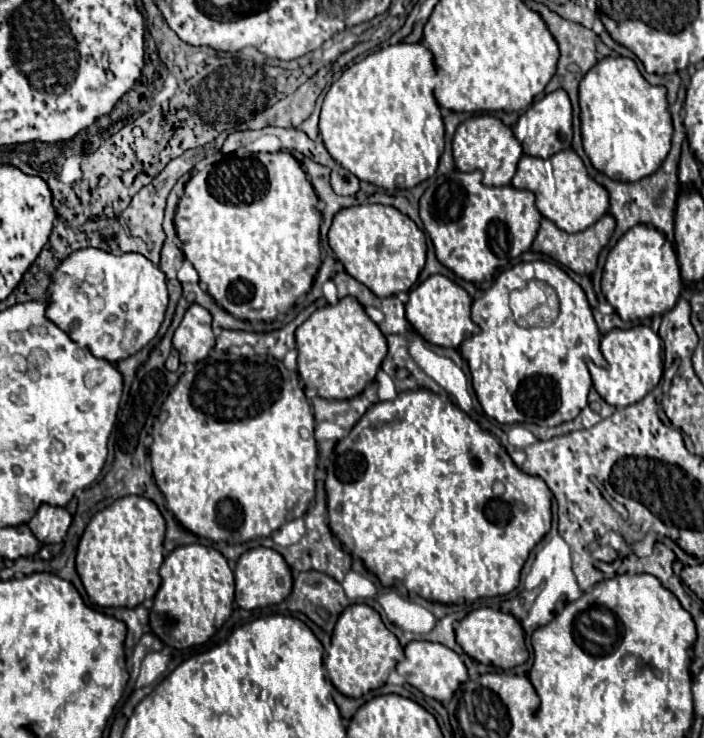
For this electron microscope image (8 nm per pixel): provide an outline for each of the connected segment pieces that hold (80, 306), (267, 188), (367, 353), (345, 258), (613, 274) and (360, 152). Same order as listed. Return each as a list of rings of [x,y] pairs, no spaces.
[[[90,246],[90,248],[72,252],[52,272],[52,278],[48,284],[46,318],[54,322],[58,328],[62,328],[70,336],[70,340],[74,340],[80,346],[86,346],[96,358],[116,364],[124,360],[126,356],[132,356],[134,352],[142,350],[156,336],[164,320],[166,306],[168,306],[166,276],[148,258],[136,252],[126,252],[118,256],[118,254]]]
[[[226,154],[218,162],[194,172],[186,182],[176,206],[174,224],[186,260],[196,268],[200,282],[214,302],[240,320],[272,322],[310,290],[320,268],[322,216],[316,204],[318,196],[292,154]]]
[[[346,296],[334,306],[318,308],[296,332],[298,374],[306,388],[316,390],[326,400],[350,400],[358,396],[374,378],[388,352],[380,328],[366,316],[362,304]]]
[[[384,204],[350,206],[338,212],[328,232],[328,244],[346,272],[368,286],[378,298],[408,292],[426,264],[424,232],[406,214]]]
[[[638,224],[630,228],[610,250],[602,274],[602,294],[624,322],[642,320],[672,310],[680,290],[682,276],[676,252],[656,228]]]
[[[400,42],[366,56],[362,62],[356,62],[330,86],[322,102],[318,128],[328,154],[358,180],[384,190],[406,190],[418,186],[436,172],[444,150],[444,122],[434,98],[434,86],[434,58],[422,42]]]

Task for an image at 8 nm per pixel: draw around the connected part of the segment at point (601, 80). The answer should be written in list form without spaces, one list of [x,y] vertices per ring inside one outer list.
[[[602,58],[580,80],[580,120],[582,120],[582,146],[592,166],[610,176],[612,180],[634,182],[652,176],[670,152],[672,118],[666,102],[664,86],[650,86],[630,58]]]

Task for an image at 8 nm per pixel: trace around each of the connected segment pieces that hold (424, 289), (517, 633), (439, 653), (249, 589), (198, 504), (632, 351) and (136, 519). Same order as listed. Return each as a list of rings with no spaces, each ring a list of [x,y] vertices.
[[[434,274],[410,290],[410,300],[406,302],[406,318],[412,328],[430,344],[442,348],[458,348],[466,336],[478,334],[478,326],[470,318],[470,304],[472,300],[464,288],[456,286],[442,274]]]
[[[478,608],[478,610],[472,610],[470,614],[466,614],[456,628],[456,640],[470,658],[474,658],[482,664],[490,664],[494,668],[510,670],[528,660],[524,630],[522,630],[520,622],[512,614],[504,614],[500,610]]]
[[[410,642],[406,648],[406,658],[396,666],[396,672],[414,688],[418,688],[422,694],[442,702],[442,704],[448,704],[452,694],[456,692],[456,688],[460,684],[464,684],[468,680],[468,672],[466,672],[466,666],[464,662],[460,660],[460,656],[442,646],[442,644],[434,644],[434,642]]]
[[[256,548],[240,556],[236,564],[236,604],[244,610],[280,604],[292,592],[292,574],[284,558],[270,548]]]
[[[212,352],[208,358],[200,360],[192,370],[184,372],[176,384],[176,388],[170,392],[166,402],[162,404],[166,418],[156,418],[152,428],[152,446],[150,446],[150,462],[152,462],[152,474],[154,482],[160,488],[160,492],[166,498],[168,510],[174,514],[176,522],[190,530],[196,536],[208,538],[212,542],[228,542],[228,544],[242,544],[248,540],[254,540],[258,536],[268,538],[274,530],[278,530],[284,522],[300,518],[306,514],[310,502],[314,500],[314,474],[316,474],[316,440],[314,440],[314,416],[310,410],[310,404],[304,396],[304,390],[300,388],[298,374],[290,372],[280,360],[272,356],[234,356],[232,352]]]
[[[634,326],[628,330],[610,330],[602,336],[600,352],[608,364],[608,368],[594,366],[588,360],[587,366],[592,374],[592,385],[596,392],[610,404],[610,406],[630,406],[640,402],[648,392],[656,388],[662,378],[662,340],[660,336],[648,326]]]
[[[124,496],[116,500],[112,506],[98,512],[86,526],[78,544],[78,554],[76,554],[76,570],[90,602],[102,608],[108,608],[108,606],[134,608],[142,604],[146,598],[154,598],[162,582],[158,570],[164,560],[164,546],[162,546],[164,530],[166,530],[166,524],[160,510],[152,500],[144,496]]]

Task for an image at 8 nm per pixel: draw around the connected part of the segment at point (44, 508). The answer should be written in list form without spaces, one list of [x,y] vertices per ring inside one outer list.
[[[42,504],[38,512],[30,518],[28,528],[42,544],[58,544],[64,540],[70,522],[72,522],[72,516],[68,514],[66,508]]]

